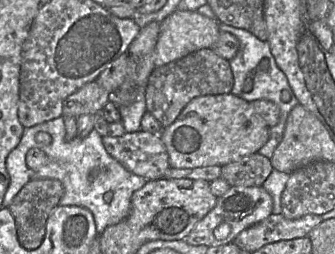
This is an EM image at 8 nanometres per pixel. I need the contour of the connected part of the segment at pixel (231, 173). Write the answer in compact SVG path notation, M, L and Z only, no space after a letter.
M254 153L223 166L221 178L230 186L259 187L273 169L269 158Z

